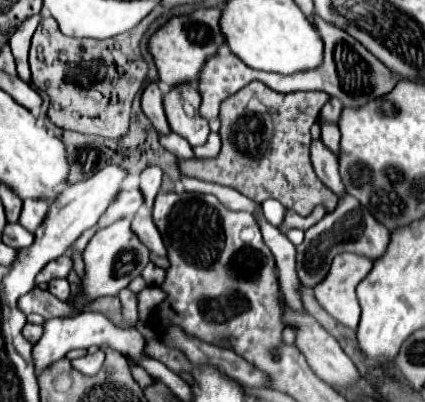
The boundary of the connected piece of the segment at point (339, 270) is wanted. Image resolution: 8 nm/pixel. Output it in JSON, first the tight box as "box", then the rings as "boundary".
{"box":[314,253,370,329],"boundary":[[[340,253],[334,257],[326,279],[318,283],[318,287],[314,287],[314,295],[324,307],[324,311],[328,311],[338,323],[350,329],[356,329],[360,321],[360,303],[356,297],[356,287],[370,271],[370,259]]]}

